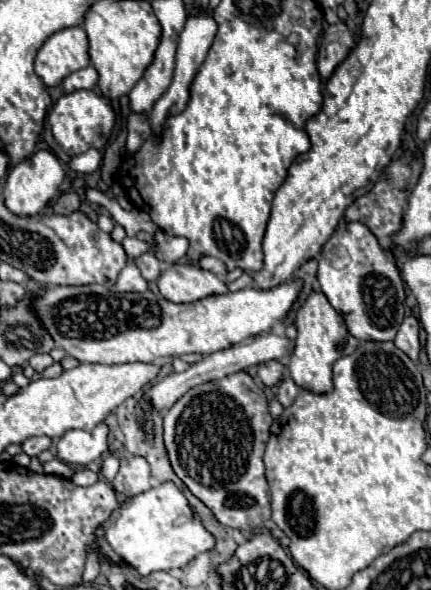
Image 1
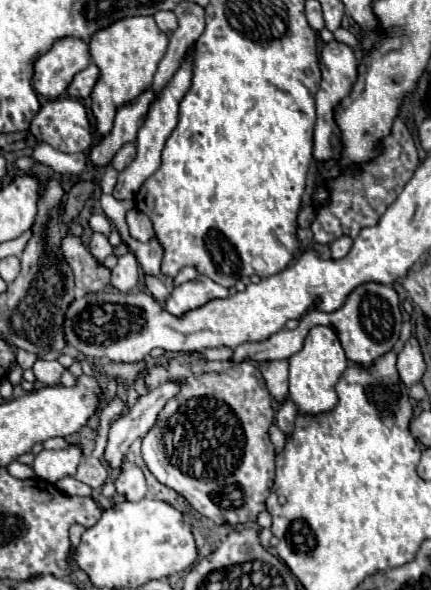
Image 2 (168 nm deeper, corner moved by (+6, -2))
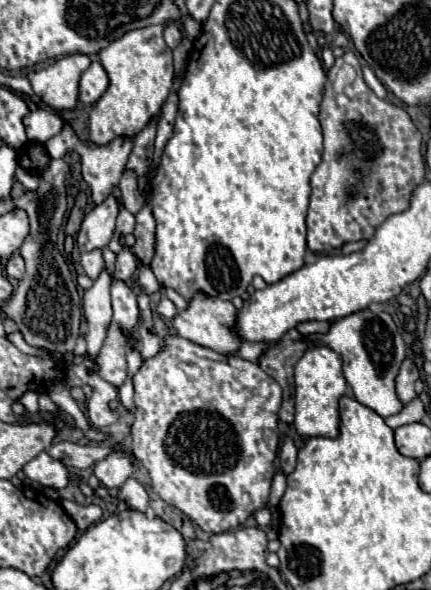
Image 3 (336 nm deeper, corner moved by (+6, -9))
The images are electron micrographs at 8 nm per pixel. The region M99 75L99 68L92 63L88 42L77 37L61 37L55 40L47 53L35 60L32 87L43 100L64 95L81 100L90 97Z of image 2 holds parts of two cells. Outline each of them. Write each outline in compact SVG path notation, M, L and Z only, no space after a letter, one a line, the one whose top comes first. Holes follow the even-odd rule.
M61 37L56 39L47 53L43 53L34 63L32 87L43 100L53 100L66 95L69 82L76 73L92 63L88 42L77 37Z
M91 63L89 66L85 67L85 69L76 73L73 80L69 82L66 95L77 98L78 100L90 97L90 93L99 75L99 68L95 63Z

